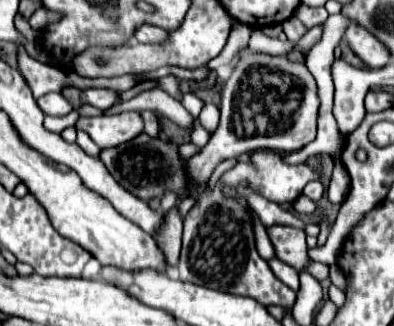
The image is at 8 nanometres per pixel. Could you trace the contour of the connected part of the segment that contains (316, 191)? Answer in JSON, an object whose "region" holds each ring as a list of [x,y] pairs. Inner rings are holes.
{"region":[[[309,182],[309,184],[305,186],[305,190],[303,190],[303,194],[309,196],[313,202],[319,202],[319,198],[323,196],[323,192],[325,192],[325,188],[323,188],[321,182]]]}

